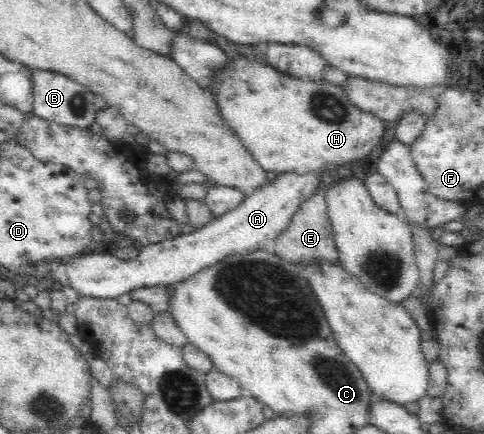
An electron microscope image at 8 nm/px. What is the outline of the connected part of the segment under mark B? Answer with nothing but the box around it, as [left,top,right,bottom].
[30,69,99,129]

